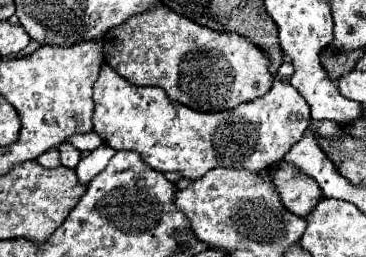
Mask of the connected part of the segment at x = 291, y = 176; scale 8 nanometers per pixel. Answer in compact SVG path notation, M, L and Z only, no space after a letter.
M285 161L277 163L273 171L273 183L281 193L281 201L285 203L285 207L299 217L307 217L323 197L315 179L303 175Z

